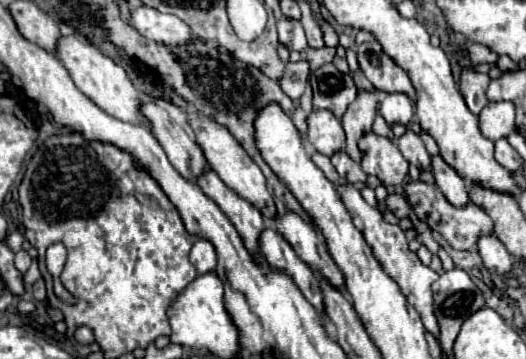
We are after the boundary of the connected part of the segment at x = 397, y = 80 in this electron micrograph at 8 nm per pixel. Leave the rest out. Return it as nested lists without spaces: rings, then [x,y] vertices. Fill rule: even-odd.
[[[376,40],[358,46],[358,62],[364,76],[372,82],[376,90],[382,92],[404,92],[412,102],[416,100],[416,90],[408,78],[408,74],[382,52]]]

